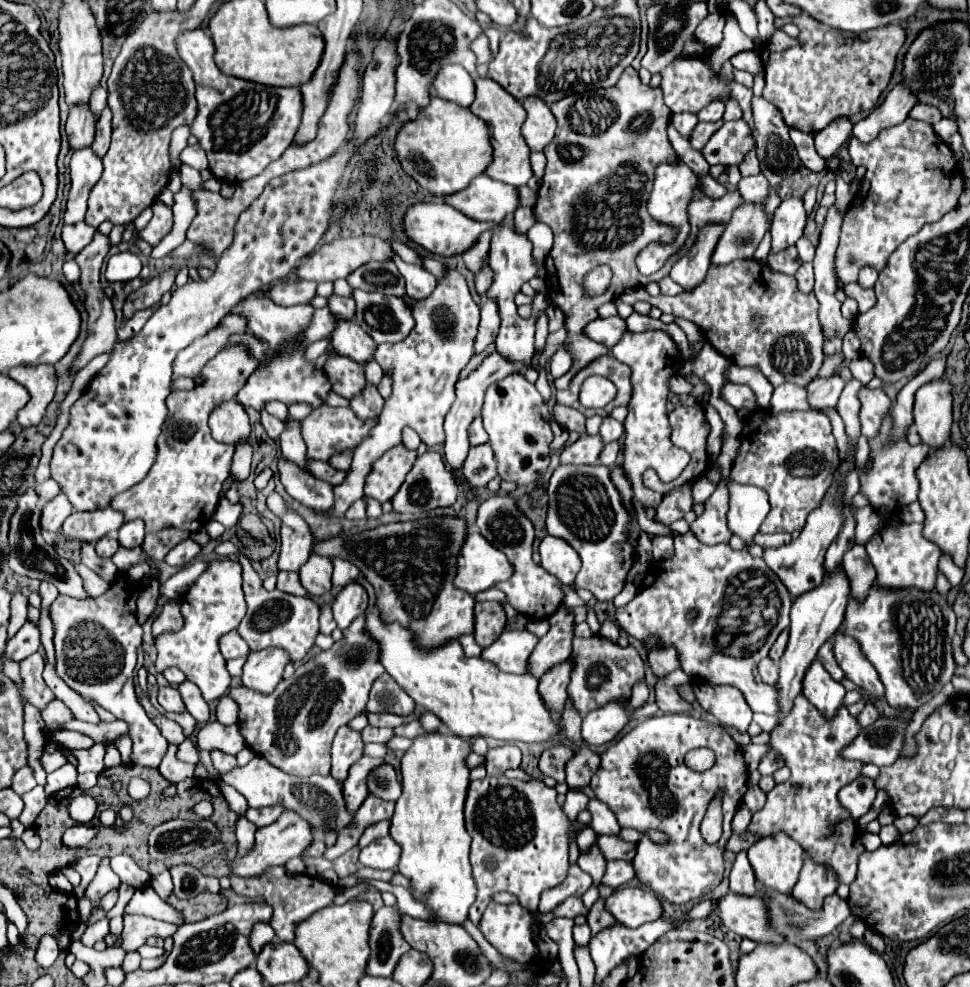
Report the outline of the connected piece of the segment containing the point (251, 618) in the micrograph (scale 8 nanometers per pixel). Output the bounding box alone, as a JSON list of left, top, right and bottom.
[215,541,320,662]

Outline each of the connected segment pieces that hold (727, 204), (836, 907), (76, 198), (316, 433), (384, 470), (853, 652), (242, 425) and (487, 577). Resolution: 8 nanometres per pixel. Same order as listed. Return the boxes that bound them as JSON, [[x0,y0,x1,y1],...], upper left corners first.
[[680,190,742,256],[766,890,850,942],[64,146,102,224],[300,406,376,462],[364,444,416,502],[832,630,884,700],[210,400,250,444],[454,530,512,594]]

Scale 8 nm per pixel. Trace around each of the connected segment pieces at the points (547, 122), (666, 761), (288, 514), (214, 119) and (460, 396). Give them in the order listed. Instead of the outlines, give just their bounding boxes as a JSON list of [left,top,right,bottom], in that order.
[[522,96,556,152],[590,714,748,906],[266,492,312,572],[176,28,300,184],[444,352,522,482]]

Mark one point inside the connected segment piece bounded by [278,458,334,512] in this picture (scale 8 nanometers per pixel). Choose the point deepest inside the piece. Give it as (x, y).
(301, 485)

